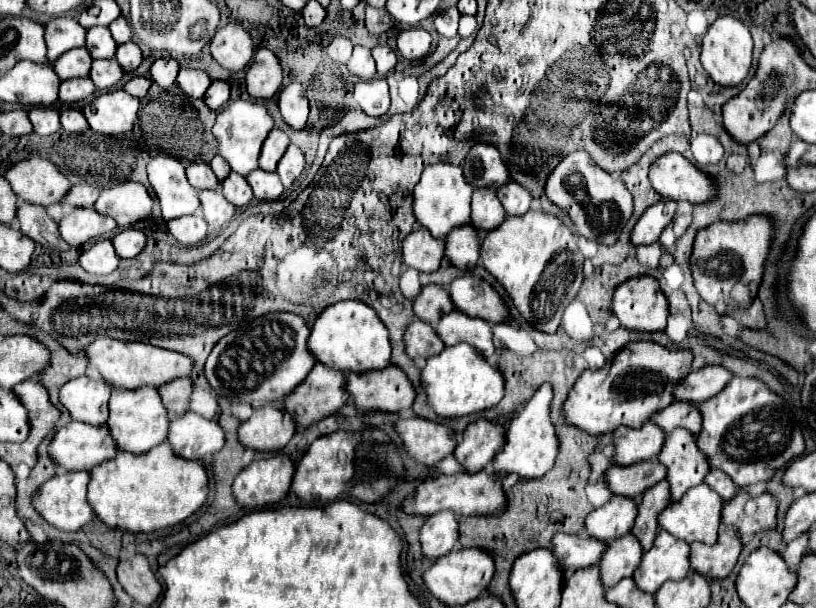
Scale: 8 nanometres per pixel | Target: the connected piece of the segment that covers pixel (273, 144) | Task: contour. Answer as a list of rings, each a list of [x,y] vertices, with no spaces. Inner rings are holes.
[[[272,129],[270,135],[266,137],[266,145],[262,145],[260,167],[264,171],[276,171],[276,165],[278,165],[278,161],[284,155],[288,145],[290,145],[288,135],[282,129]]]

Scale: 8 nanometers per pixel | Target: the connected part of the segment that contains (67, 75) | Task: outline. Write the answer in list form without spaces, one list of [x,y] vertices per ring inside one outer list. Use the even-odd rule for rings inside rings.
[[[86,47],[82,49],[70,49],[58,61],[54,63],[54,69],[62,81],[72,79],[72,77],[88,77],[92,65],[92,57]]]

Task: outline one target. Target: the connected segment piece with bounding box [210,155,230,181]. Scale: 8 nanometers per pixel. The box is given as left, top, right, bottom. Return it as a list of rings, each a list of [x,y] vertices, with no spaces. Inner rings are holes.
[[[214,157],[212,161],[210,161],[210,167],[214,169],[214,173],[216,173],[216,177],[222,181],[222,179],[226,179],[226,175],[230,173],[230,165],[226,165],[226,161],[222,161],[222,157]]]

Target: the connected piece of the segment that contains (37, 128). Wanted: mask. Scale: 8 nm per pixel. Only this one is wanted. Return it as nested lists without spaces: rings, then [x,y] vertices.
[[[38,105],[30,109],[30,121],[34,125],[34,133],[38,135],[52,135],[60,125],[60,111],[54,105]]]

